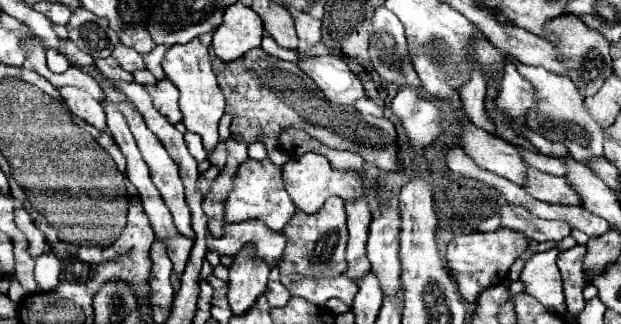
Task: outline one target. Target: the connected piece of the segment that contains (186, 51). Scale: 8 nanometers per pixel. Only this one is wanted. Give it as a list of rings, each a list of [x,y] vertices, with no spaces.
[[[193,39],[185,45],[173,45],[163,59],[163,71],[165,71],[167,79],[171,79],[171,83],[179,89],[179,107],[181,107],[183,123],[185,123],[187,131],[201,135],[205,151],[213,153],[219,143],[217,125],[225,111],[225,99],[217,85],[215,73],[211,69],[209,49],[205,45],[201,45],[199,39]]]

